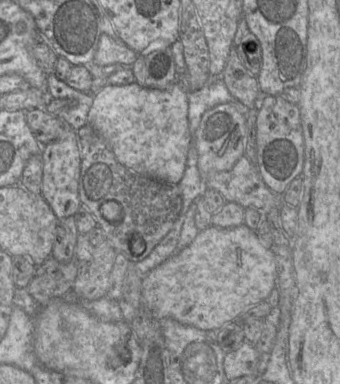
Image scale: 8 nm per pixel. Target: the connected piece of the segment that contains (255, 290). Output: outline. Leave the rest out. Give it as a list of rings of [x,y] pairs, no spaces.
[[[244,223],[232,228],[220,228],[209,226],[206,229],[199,231],[196,238],[184,249],[174,253],[167,260],[156,266],[154,269],[144,275],[142,280],[142,303],[150,310],[153,318],[160,321],[164,318],[174,319],[181,324],[193,326],[204,331],[218,331],[226,324],[239,320],[244,314],[255,305],[261,302],[267,302],[267,299],[272,290],[277,286],[277,268],[275,257],[271,249],[265,248],[259,242],[256,233],[248,228]]]

